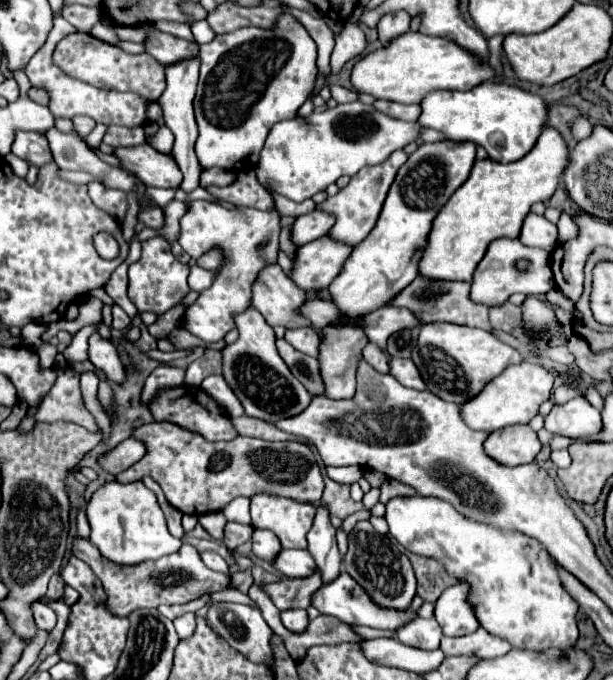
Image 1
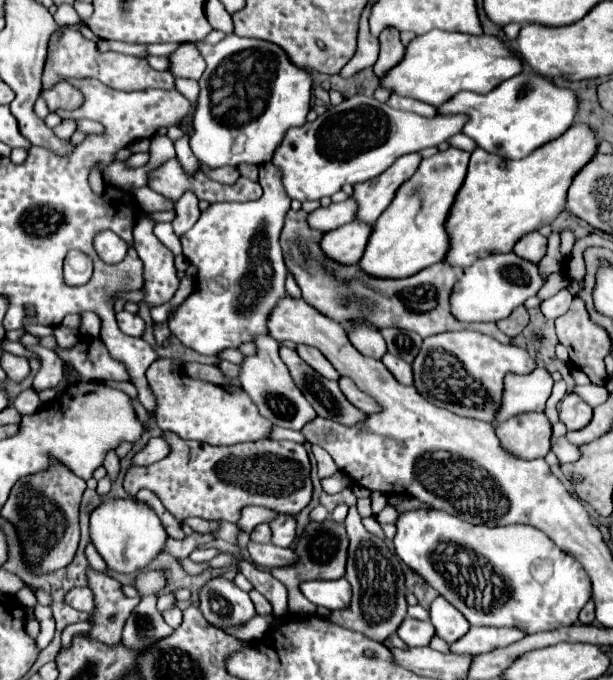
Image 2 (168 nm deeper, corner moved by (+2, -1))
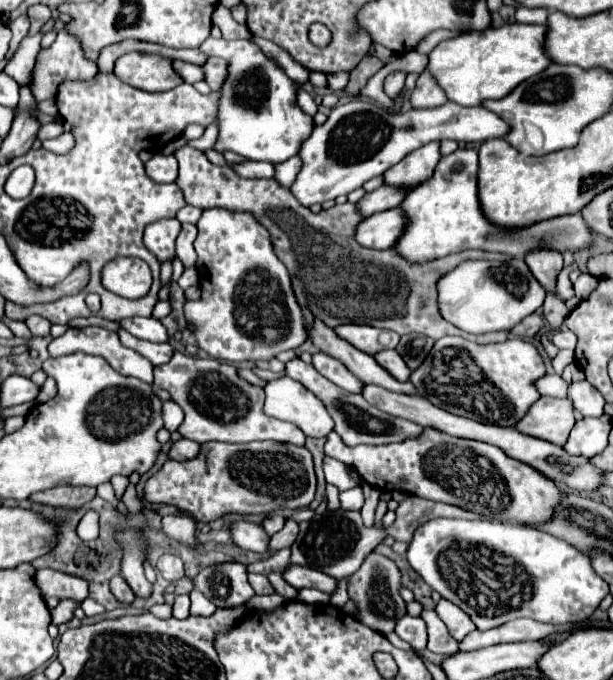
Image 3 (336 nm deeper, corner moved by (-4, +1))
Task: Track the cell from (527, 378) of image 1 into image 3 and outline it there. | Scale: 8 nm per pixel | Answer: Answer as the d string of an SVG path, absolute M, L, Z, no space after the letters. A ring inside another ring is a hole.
M546 374L540 380L534 382L540 396L552 396L552 398L566 398L568 384L558 374Z

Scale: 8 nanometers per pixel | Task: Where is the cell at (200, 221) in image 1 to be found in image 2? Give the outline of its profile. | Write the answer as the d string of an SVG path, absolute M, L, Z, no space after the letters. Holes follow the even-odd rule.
M272 162L258 168L263 188L260 200L246 204L210 204L208 210L200 212L198 222L182 236L184 256L198 268L198 282L168 324L170 332L184 346L206 356L218 356L226 348L240 348L240 344L268 334L268 316L286 296L284 282L288 270L278 238L290 208L290 198L284 192L280 170L276 170Z

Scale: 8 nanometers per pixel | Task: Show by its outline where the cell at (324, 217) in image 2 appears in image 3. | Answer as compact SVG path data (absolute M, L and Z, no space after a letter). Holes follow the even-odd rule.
M380 186L374 192L364 194L358 202L356 202L356 210L360 216L370 216L388 208L396 208L398 202L402 202L402 198L406 196L404 190L394 190L390 186Z

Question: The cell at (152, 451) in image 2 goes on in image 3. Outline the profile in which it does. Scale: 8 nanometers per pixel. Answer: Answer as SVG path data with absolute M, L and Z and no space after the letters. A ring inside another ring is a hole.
M180 438L180 440L172 442L172 446L168 450L168 458L170 460L190 460L190 458L194 458L194 454L198 454L198 448L200 448L198 442Z

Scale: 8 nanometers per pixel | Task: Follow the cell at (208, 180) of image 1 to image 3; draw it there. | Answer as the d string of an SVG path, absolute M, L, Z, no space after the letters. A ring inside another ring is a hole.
M248 160L246 164L234 164L232 168L242 178L272 178L274 176L274 166L268 164L268 162L252 162L252 160Z

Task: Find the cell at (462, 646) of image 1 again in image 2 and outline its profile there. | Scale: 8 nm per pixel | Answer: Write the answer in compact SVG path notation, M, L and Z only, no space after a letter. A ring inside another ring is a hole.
M470 628L460 640L456 640L450 650L456 654L484 654L494 648L502 648L518 642L526 634L518 628Z

